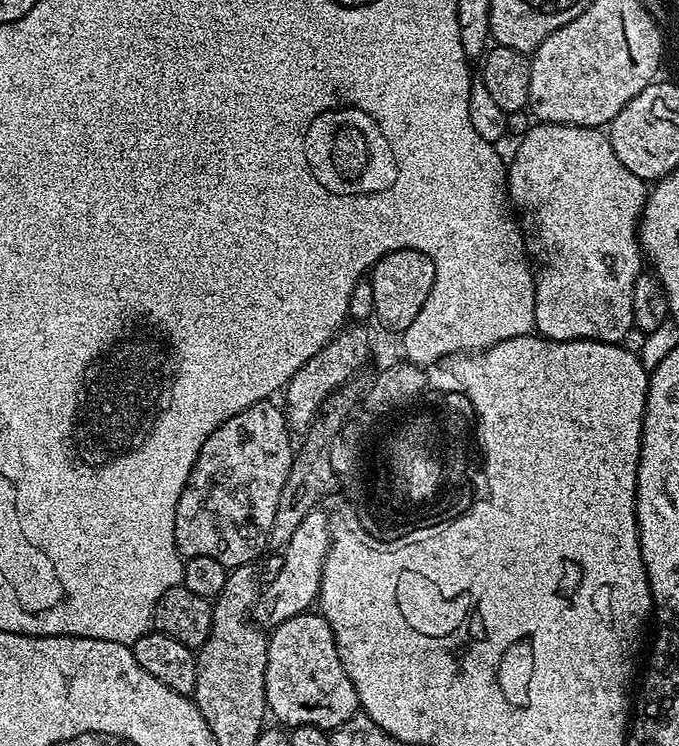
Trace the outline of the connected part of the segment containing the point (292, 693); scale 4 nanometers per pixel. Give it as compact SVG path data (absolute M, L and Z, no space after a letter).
M312 610L304 611L275 625L271 631L264 697L268 699L271 715L273 712L281 725L335 730L357 715L360 699L342 666L336 639L323 616Z

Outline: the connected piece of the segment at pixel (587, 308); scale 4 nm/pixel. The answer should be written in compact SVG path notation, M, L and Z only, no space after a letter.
M540 122L519 137L517 144L520 145L512 156L512 165L506 168L506 192L512 195L520 211L526 252L534 261L535 331L550 340L599 340L605 344L620 344L623 336L634 328L632 295L634 282L642 274L638 229L646 199L645 181L630 174L630 170L618 162L614 146L610 146L600 128Z

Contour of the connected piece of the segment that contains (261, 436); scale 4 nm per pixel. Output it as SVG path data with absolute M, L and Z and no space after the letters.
M271 399L226 418L202 442L202 450L198 450L198 458L190 470L190 478L178 498L176 517L174 518L174 538L176 550L181 557L205 556L218 558L225 568L231 570L251 565L260 551L265 551L271 523L274 522L275 508L282 494L282 486L286 482L286 474L292 465L294 440L290 435L288 418L283 407Z

